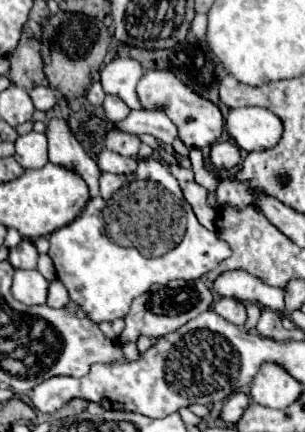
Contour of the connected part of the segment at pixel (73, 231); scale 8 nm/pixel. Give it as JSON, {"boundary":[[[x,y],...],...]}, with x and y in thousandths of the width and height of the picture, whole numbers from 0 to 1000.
{"boundary":[[[479,366],[452,375],[439,417],[498,417],[538,431],[590,477],[603,477],[603,551],[590,551],[590,569],[551,579],[551,588],[525,597],[472,597],[452,579],[407,579],[354,556],[341,537],[334,481],[361,463],[361,454],[426,421],[420,407],[387,403],[334,403],[328,407],[328,454],[295,458],[275,486],[216,523],[190,528],[164,542],[164,583],[157,593],[177,602],[184,644],[216,662],[230,694],[256,704],[302,745],[374,745],[407,736],[426,718],[426,699],[472,681],[505,657],[544,657],[557,648],[649,648],[656,639],[702,625],[728,602],[748,597],[754,574],[741,560],[715,551],[708,537],[675,532],[643,509],[623,472],[603,463],[577,412],[557,403],[551,384],[525,380],[505,366]]]}

